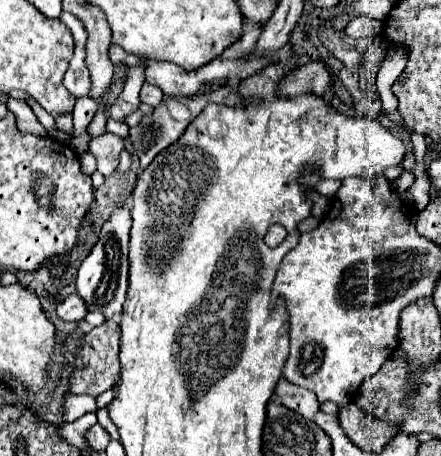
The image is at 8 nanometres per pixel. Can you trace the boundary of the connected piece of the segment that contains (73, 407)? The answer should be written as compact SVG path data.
M67 394L63 400L63 412L61 412L61 422L75 422L87 412L97 412L97 404L93 396L73 396Z

